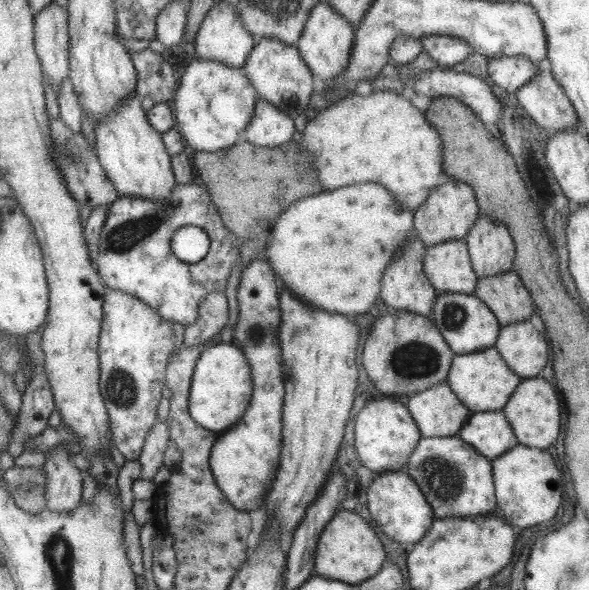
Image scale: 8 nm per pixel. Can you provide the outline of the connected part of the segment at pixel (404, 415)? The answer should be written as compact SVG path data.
M391 398L367 402L354 419L354 448L359 461L374 475L403 470L421 437L407 407Z

